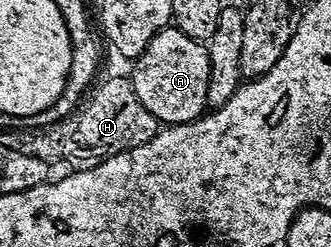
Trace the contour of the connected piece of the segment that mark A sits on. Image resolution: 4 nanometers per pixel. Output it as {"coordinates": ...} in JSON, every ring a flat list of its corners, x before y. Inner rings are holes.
{"coordinates":[[167,27,150,40,133,65,132,80,136,95,163,126,188,123,207,112,210,54,203,42,194,41,178,29]]}

